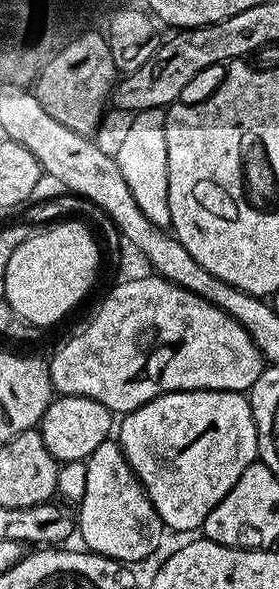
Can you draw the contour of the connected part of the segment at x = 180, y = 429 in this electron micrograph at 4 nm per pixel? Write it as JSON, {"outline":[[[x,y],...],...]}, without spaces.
{"outline":[[[170,391],[166,395],[158,395],[143,407],[125,412],[121,419],[122,424],[119,427],[117,424],[116,427],[116,442],[121,447],[128,465],[134,470],[134,476],[140,480],[143,489],[148,493],[156,513],[162,518],[163,528],[169,530],[171,527],[174,531],[197,532],[208,517],[208,513],[212,513],[212,509],[216,509],[216,505],[220,505],[220,501],[224,501],[224,497],[230,492],[232,485],[236,485],[236,481],[240,481],[240,473],[244,473],[244,469],[248,469],[248,465],[252,465],[258,459],[258,434],[252,417],[250,400],[240,391]]]}

